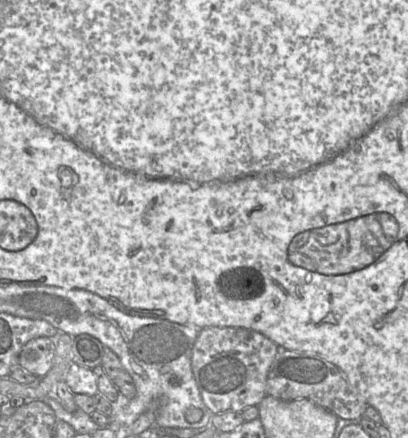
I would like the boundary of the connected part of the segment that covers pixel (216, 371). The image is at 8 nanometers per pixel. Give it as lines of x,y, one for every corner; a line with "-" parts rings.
241,327
199,329
192,347
191,367
207,408
215,415
228,411
241,412
248,406
258,405
267,396
267,377
278,351
279,346
275,342
255,330

